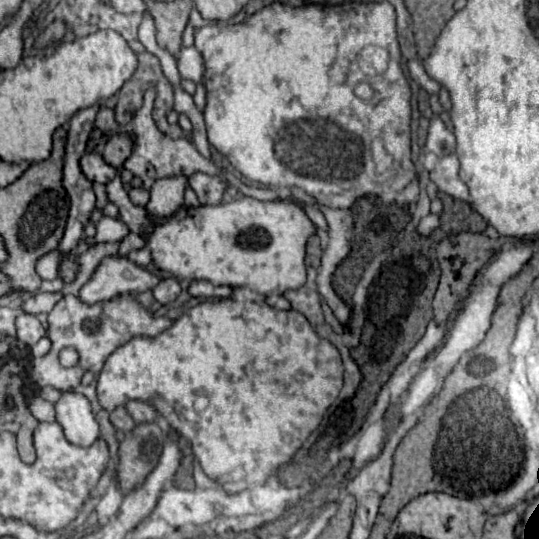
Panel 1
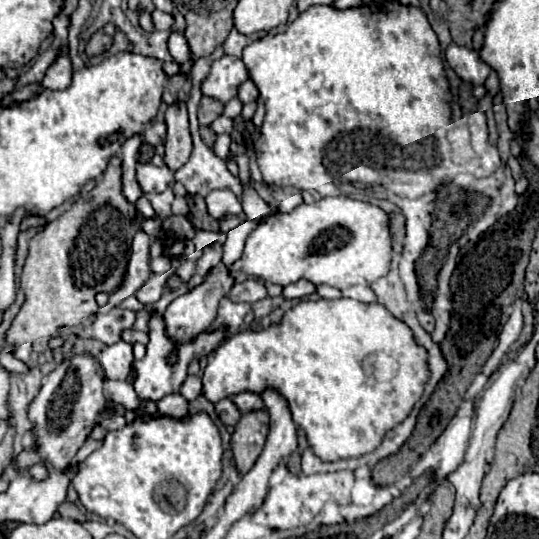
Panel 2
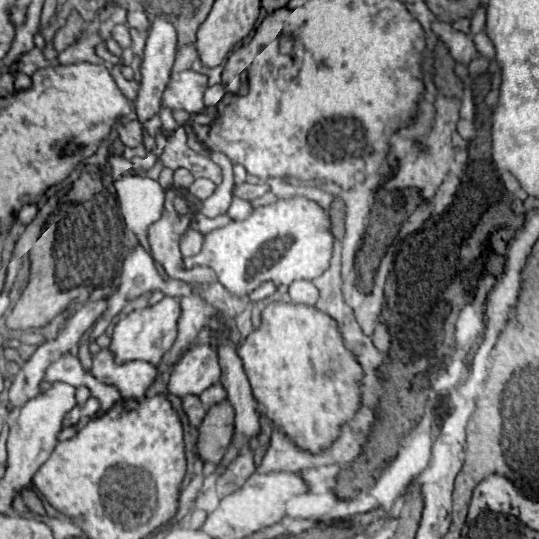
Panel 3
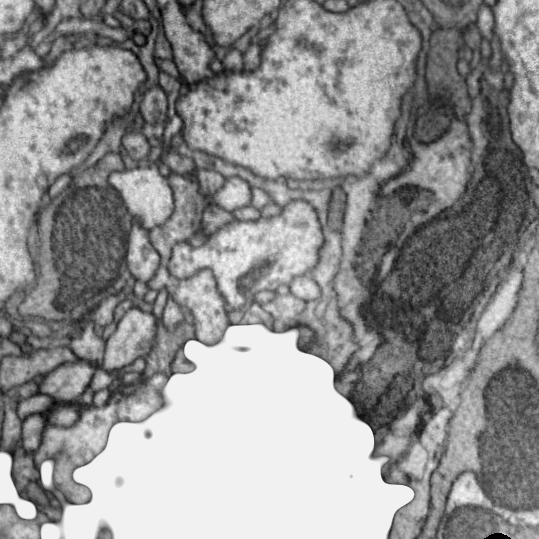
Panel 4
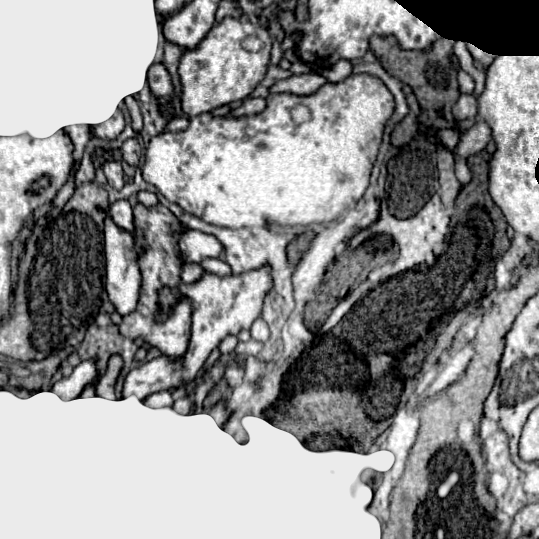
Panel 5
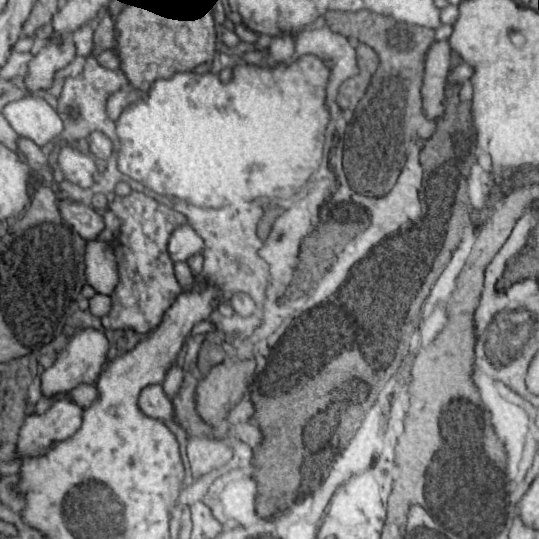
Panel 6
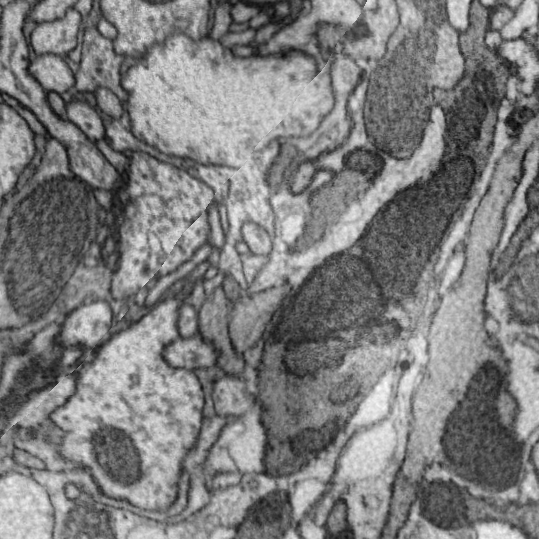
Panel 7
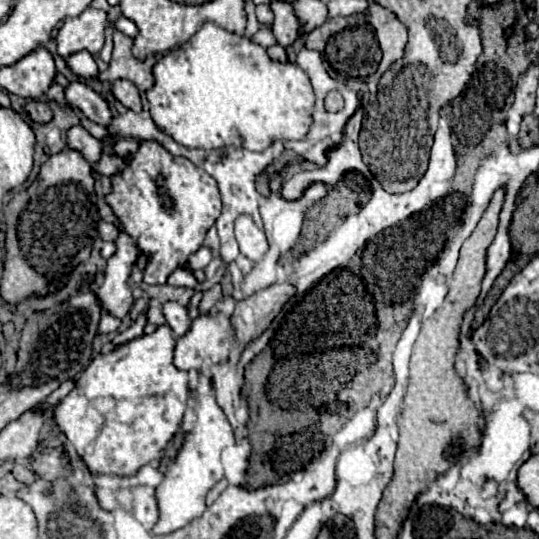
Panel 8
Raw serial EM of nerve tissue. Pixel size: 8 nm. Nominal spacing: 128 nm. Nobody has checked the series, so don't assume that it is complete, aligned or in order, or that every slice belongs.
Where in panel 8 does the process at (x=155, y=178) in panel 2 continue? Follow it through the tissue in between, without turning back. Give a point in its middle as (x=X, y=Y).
(x=94, y=107)

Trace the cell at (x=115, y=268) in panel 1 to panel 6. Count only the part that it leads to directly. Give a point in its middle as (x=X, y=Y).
(x=65, y=418)

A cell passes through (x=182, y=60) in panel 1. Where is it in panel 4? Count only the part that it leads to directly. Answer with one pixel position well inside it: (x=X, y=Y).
(x=192, y=54)

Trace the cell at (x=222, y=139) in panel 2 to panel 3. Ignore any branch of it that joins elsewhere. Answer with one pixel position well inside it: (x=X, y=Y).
(x=218, y=204)

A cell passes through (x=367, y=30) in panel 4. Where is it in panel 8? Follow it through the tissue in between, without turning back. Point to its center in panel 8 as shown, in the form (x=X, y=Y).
(x=220, y=90)

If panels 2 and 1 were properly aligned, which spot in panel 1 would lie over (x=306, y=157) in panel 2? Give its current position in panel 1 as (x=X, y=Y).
(x=255, y=152)

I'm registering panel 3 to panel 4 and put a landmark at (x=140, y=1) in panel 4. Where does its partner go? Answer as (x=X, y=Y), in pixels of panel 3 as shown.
(x=119, y=31)

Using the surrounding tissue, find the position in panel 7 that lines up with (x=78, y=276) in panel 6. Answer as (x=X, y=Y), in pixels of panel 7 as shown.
(x=88, y=236)

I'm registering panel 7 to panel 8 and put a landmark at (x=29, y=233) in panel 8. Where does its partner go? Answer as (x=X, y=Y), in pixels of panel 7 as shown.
(x=18, y=240)

